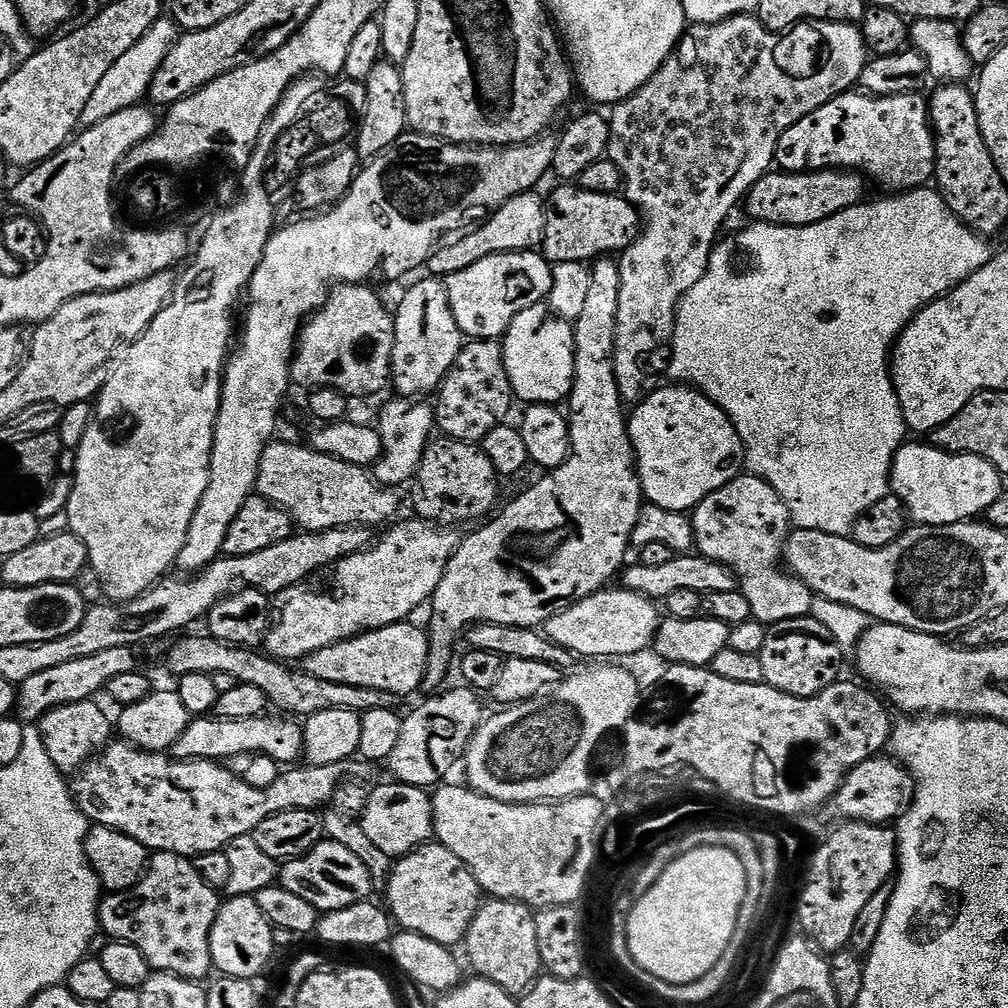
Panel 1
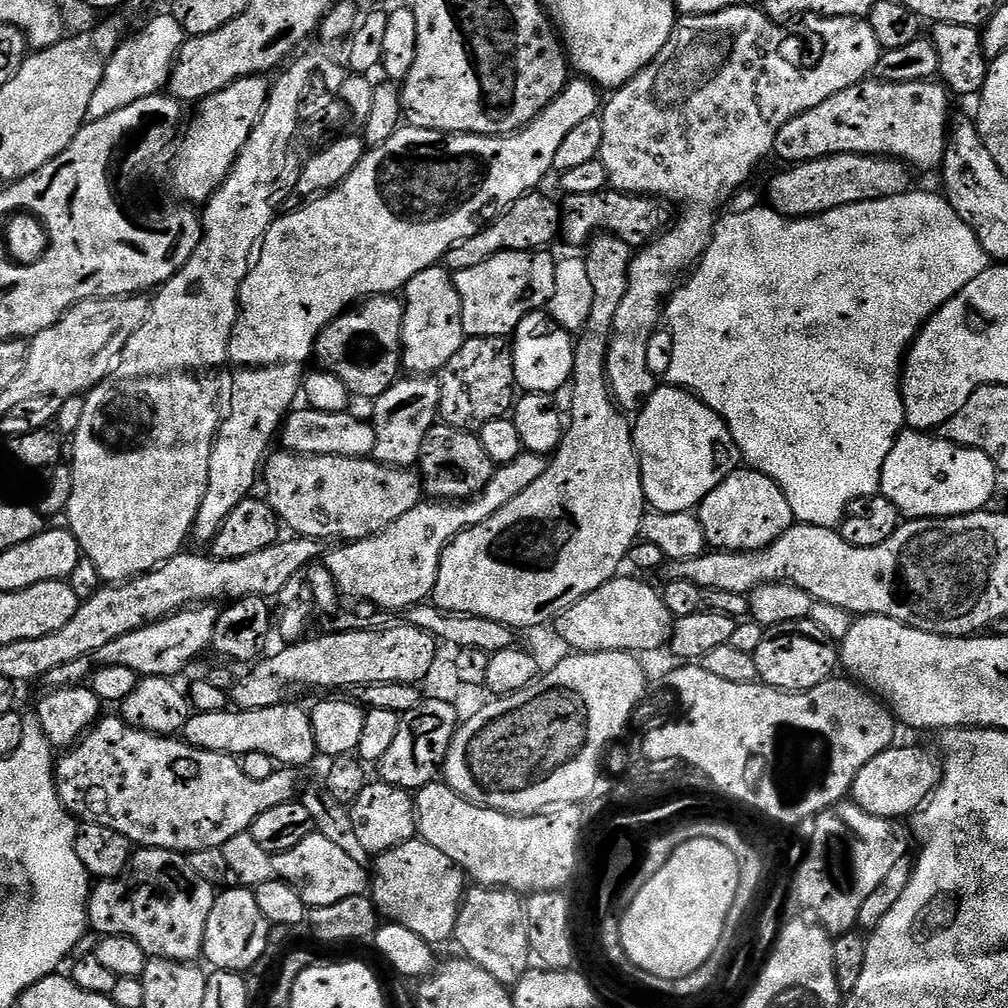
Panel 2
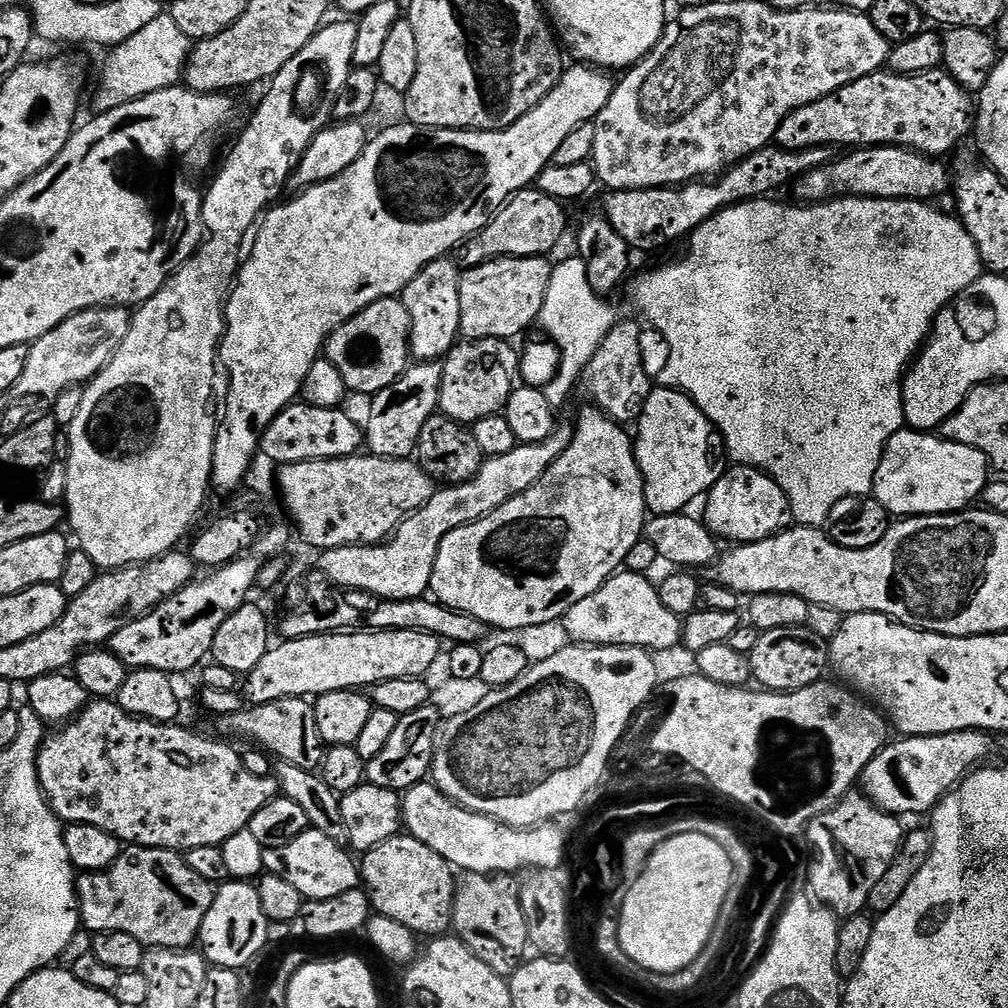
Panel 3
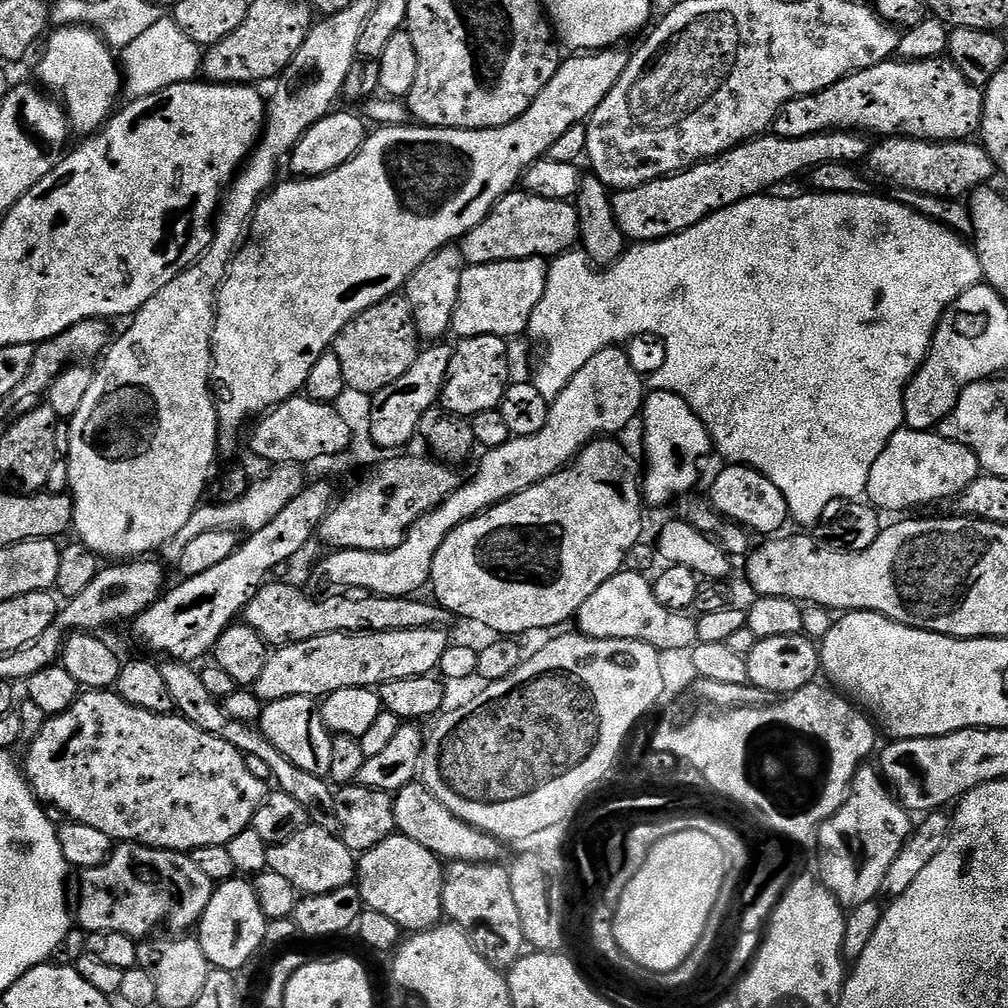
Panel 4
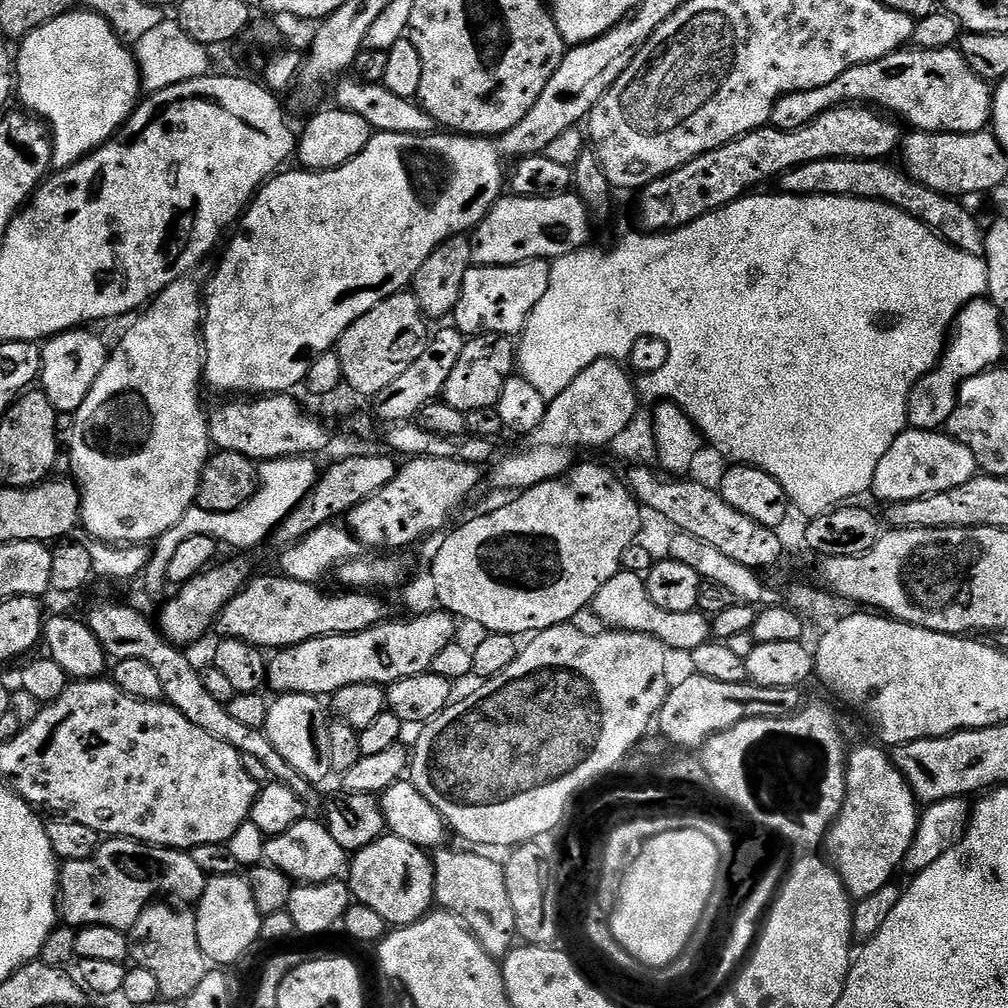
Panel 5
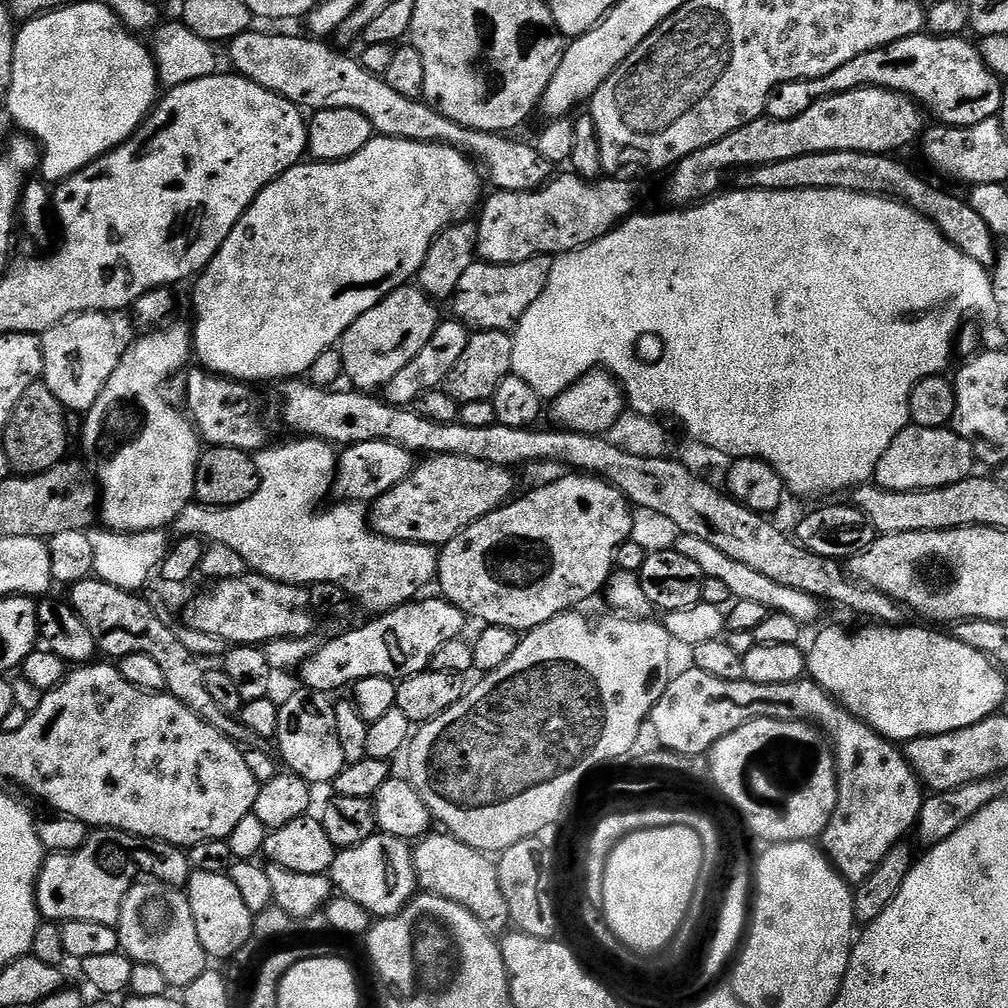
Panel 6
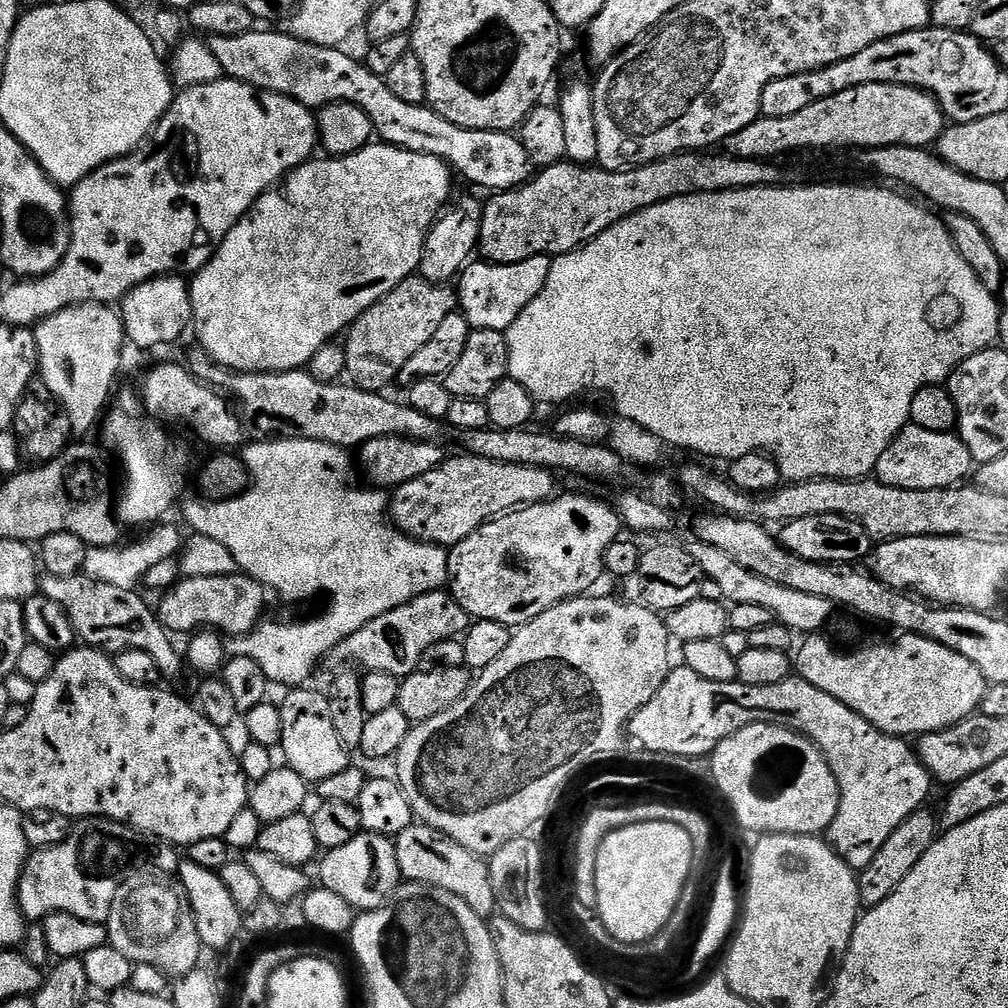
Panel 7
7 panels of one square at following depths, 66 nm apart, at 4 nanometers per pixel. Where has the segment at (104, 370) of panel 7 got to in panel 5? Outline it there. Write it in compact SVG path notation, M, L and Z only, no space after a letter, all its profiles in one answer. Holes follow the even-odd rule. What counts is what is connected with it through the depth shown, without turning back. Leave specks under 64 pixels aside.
M79 327L70 332L59 332L42 348L38 380L42 390L60 414L65 414L64 412L75 414L82 406L82 402L86 402L86 394L90 394L98 374L102 374L110 355L109 345L104 345L94 333L84 331L83 327Z

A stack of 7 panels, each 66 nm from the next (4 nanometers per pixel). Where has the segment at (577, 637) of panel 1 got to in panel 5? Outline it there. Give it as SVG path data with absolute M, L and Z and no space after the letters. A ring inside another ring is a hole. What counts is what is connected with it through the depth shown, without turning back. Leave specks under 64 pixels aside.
M623 570L617 572L591 602L591 611L596 611L596 616L601 620L603 627L617 632L637 632L652 636L663 642L664 647L674 650L693 652L698 646L709 643L712 636L712 626L709 617L703 612L687 612L674 614L674 610L662 610L662 606L654 606L650 602L650 594L646 594L644 577L630 574Z

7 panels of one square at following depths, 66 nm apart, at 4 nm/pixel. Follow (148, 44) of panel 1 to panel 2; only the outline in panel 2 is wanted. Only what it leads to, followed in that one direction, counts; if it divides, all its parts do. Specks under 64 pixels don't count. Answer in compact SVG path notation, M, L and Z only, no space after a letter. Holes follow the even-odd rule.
M164 14L154 17L141 32L131 36L132 33L110 58L106 74L102 74L98 90L94 90L88 120L101 120L130 106L130 102L138 102L138 98L150 98L167 89L172 67L176 64L176 57L180 55L186 39L182 26L178 26L170 14Z

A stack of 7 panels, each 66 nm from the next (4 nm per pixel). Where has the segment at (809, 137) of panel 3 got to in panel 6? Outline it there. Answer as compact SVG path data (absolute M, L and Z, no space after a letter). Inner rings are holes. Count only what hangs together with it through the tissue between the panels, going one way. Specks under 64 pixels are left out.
M921 34L902 38L893 44L882 46L878 50L870 50L866 54L858 54L858 58L853 58L851 62L846 62L846 66L838 66L830 74L822 78L813 80L795 80L780 84L768 96L768 101L764 107L767 119L789 120L798 118L805 110L810 110L814 102L818 102L827 96L833 96L846 90L855 88L885 88L891 92L901 92L902 95L915 100L929 117L937 116L941 125L950 128L965 128L974 126L978 122L999 117L1001 108L1005 107L1004 88L1001 77L988 69L986 62L982 62L979 47L968 40L964 40L963 35L959 36L934 36L931 34Z

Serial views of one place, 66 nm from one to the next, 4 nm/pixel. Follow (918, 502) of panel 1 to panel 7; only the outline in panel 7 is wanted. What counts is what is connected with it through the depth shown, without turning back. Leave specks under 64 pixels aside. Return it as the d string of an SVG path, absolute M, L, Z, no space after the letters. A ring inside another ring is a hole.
M909 423L907 428L896 435L894 442L890 442L886 454L878 458L874 476L881 484L902 490L938 490L967 481L964 479L967 476L969 479L973 468L970 450L960 441L959 435L922 430L917 424Z

